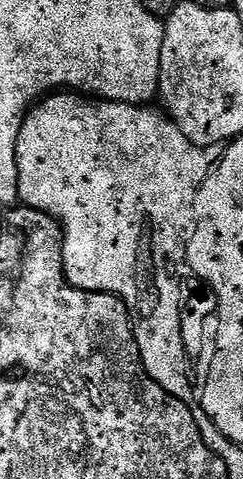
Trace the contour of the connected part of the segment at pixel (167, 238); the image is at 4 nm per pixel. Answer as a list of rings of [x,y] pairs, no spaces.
[[[57,91],[38,100],[25,114],[17,140],[19,201],[56,217],[65,231],[61,259],[65,279],[77,289],[116,293],[133,318],[143,367],[171,395],[192,398],[193,380],[184,377],[178,351],[177,268],[187,261],[187,246],[197,227],[195,199],[199,187],[221,159],[222,146],[191,143],[160,108],[103,101],[77,91]]]

